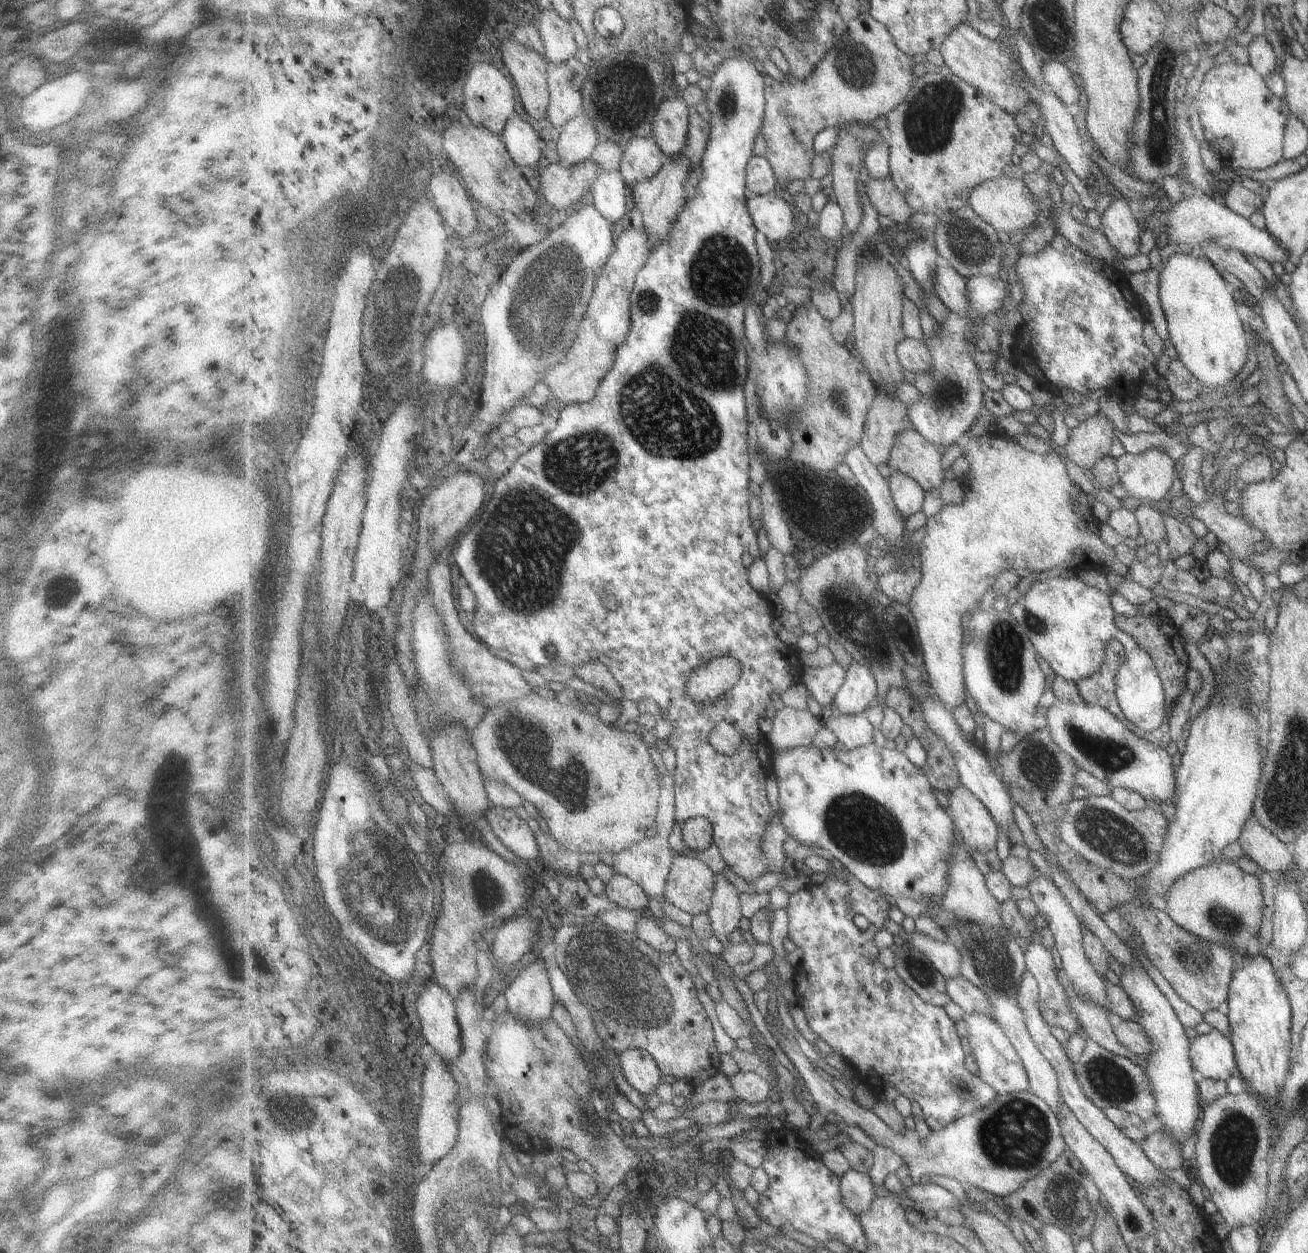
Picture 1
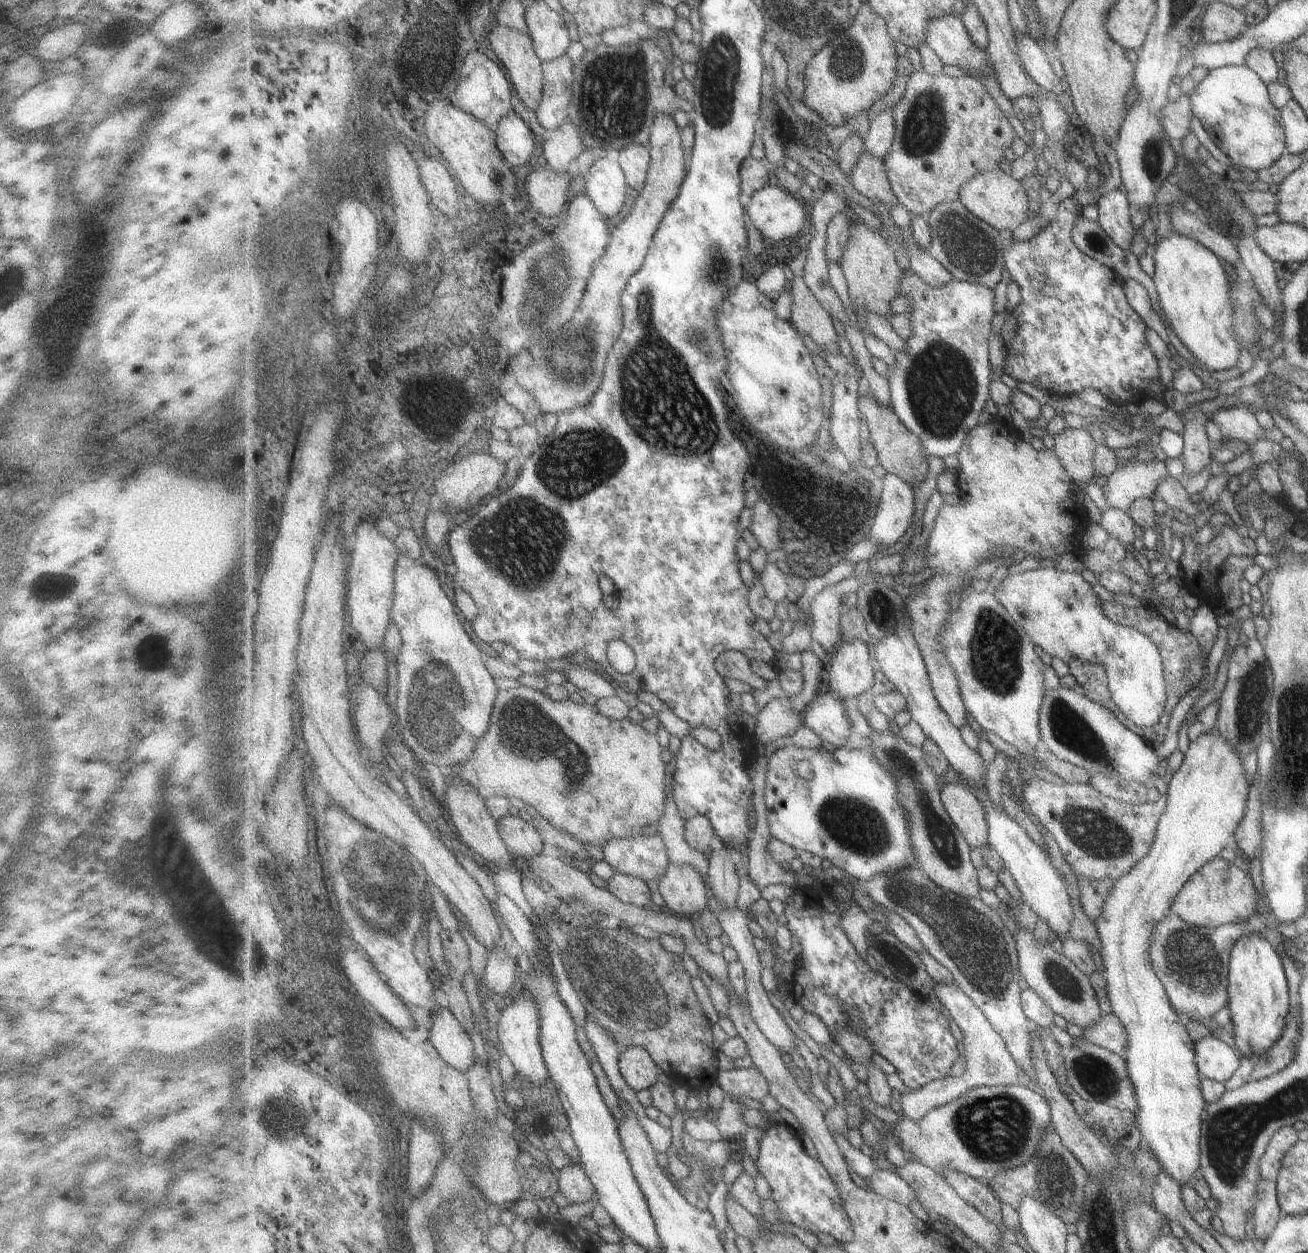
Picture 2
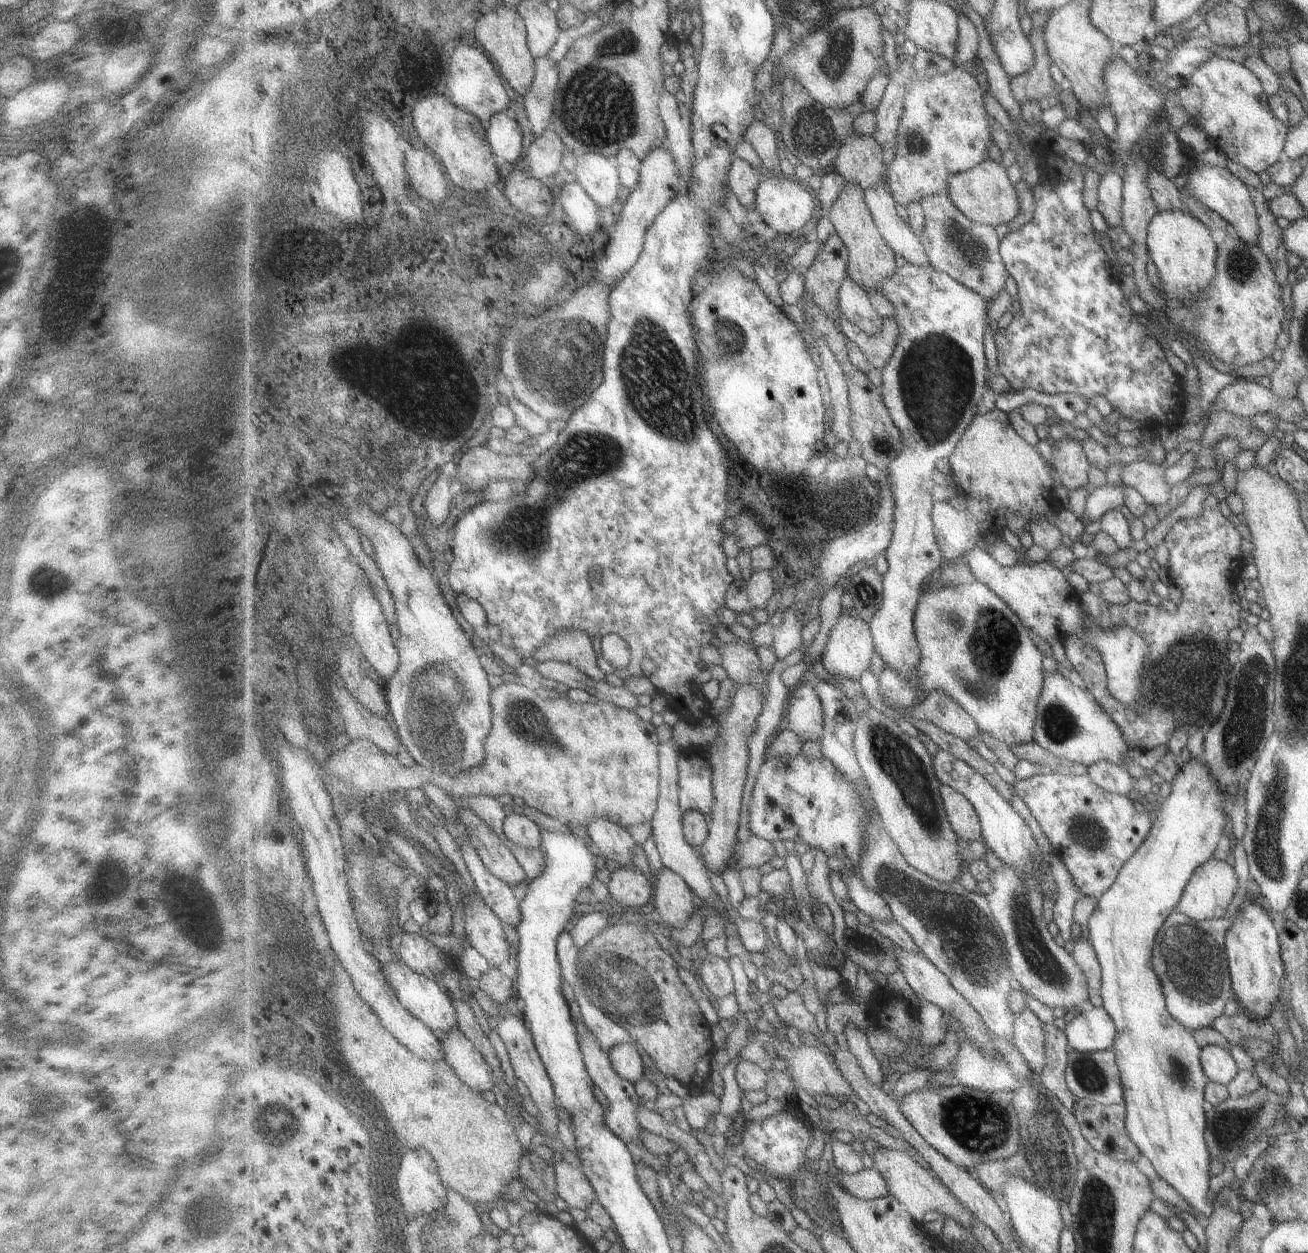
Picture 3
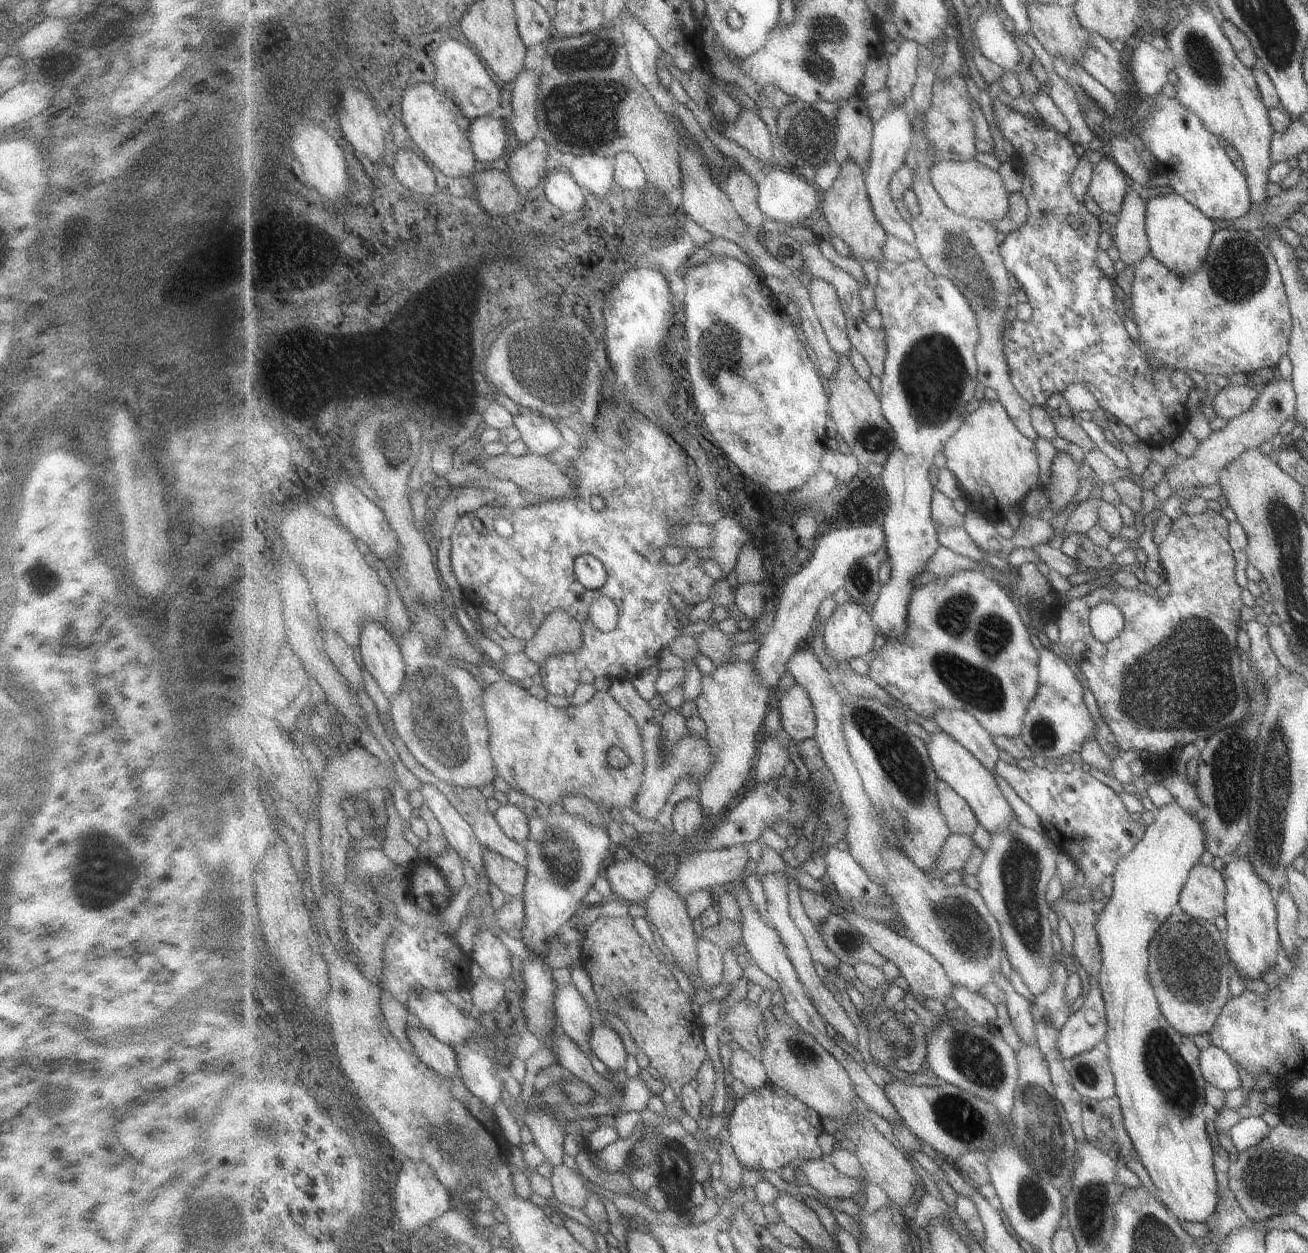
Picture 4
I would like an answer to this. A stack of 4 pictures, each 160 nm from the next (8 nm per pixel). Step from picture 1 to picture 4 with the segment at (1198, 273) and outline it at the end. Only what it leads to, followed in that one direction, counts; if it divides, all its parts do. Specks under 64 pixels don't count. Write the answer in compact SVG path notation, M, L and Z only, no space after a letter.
M1165 194L1145 201L1147 255L1156 258L1177 275L1195 273L1204 265L1208 256L1208 246L1215 231L1212 220L1181 195Z

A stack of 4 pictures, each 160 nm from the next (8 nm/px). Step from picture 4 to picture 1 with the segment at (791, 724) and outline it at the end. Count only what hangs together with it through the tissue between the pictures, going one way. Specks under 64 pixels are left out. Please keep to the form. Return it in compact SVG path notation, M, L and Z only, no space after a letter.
M829 710L823 720L847 749L864 747L875 742L876 726L869 722L864 713L841 715Z

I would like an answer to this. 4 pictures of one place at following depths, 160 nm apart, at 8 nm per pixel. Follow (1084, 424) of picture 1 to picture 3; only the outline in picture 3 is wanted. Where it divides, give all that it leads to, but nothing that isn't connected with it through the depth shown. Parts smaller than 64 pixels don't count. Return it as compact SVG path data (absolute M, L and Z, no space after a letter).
M1068 436L1052 445L1052 458L1057 480L1069 491L1085 487L1089 482L1090 460L1083 443Z

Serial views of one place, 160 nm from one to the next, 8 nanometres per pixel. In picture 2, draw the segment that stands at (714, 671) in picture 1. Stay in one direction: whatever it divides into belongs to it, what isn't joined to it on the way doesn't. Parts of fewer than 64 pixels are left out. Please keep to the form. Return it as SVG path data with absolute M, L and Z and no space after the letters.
M725 651L716 660L716 669L723 678L734 678L749 684L755 689L769 686L768 673L753 668L750 658L741 651Z

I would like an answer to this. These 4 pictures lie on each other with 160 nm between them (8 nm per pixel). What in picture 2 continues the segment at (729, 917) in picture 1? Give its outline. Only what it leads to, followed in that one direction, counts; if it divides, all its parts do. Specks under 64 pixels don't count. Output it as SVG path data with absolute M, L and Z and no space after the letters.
M714 844L710 856L708 882L715 898L725 906L737 909L737 896L739 896L739 874L737 863L739 851L727 845Z

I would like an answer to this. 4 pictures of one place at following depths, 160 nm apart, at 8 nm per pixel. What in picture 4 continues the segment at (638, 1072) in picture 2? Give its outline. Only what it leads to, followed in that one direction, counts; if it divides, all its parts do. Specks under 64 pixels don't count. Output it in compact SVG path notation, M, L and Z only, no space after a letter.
M595 1025L590 1036L593 1054L597 1056L609 1071L624 1069L627 1066L627 1050L621 1036L606 1025Z

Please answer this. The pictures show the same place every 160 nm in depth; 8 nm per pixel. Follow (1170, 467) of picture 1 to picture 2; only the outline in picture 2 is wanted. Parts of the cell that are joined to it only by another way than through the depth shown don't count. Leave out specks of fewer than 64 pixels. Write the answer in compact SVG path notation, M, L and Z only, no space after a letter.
M1158 459L1150 461L1120 461L1117 470L1107 479L1108 484L1103 489L1105 502L1111 507L1129 510L1137 499L1152 499L1158 484L1168 475L1165 463Z

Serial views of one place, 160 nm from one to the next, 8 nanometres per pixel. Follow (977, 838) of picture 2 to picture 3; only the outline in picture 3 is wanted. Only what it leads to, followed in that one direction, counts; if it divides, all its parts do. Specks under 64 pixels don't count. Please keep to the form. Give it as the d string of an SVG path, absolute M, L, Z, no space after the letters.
M942 784L940 791L947 816L960 838L970 841L982 839L980 815L975 810L973 803L969 802L964 794L953 790L952 786Z

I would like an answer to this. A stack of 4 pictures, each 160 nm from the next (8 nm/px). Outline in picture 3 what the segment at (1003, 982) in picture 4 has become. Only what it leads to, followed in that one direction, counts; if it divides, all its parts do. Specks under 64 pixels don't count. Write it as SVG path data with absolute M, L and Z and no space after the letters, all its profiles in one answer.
M1031 1010L1016 1016L1013 1044L1038 1078L1041 1078L1046 1059L1044 1025L1044 1022Z

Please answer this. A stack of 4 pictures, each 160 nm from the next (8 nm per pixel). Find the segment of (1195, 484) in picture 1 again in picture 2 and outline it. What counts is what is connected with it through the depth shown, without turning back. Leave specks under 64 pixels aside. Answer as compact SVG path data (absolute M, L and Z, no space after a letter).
M1184 410L1180 413L1184 420L1183 444L1177 458L1183 465L1182 472L1191 475L1198 473L1212 459L1209 454L1208 438L1204 431L1204 422L1209 418L1202 410Z

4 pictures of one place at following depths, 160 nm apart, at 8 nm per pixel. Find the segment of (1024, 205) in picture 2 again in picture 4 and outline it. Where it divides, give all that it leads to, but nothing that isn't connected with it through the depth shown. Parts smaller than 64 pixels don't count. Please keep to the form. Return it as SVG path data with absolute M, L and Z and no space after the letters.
M973 159L970 161L937 161L930 169L930 178L944 203L953 211L972 219L994 223L1004 219L1011 208L1011 194L998 170L991 170Z

